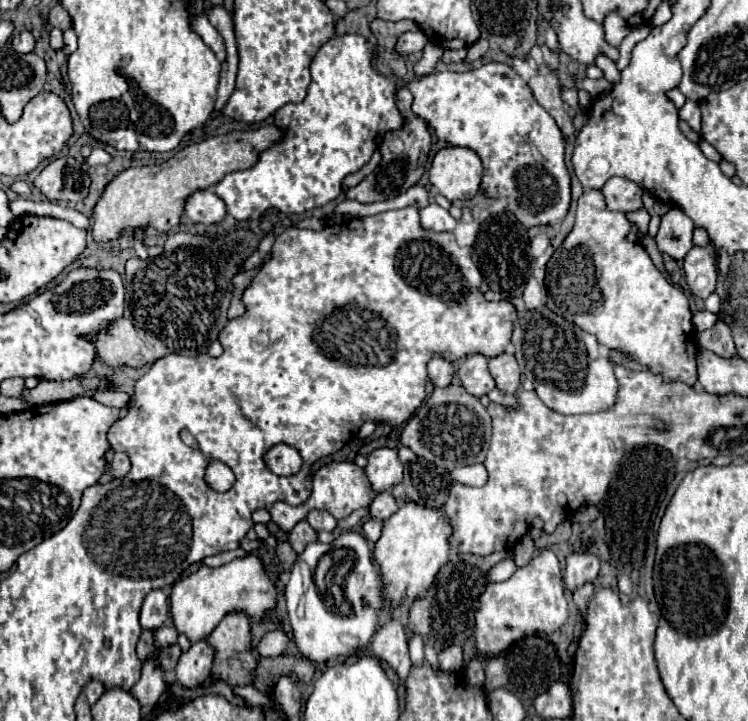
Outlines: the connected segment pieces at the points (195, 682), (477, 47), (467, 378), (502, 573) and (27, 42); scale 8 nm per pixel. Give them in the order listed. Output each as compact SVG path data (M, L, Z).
M200 640L190 646L186 654L180 656L176 666L176 682L184 688L198 688L208 676L212 668L214 652L208 648L206 640Z
M478 39L472 46L467 48L466 61L472 62L482 58L489 49L489 42L486 39Z
M470 354L458 370L458 378L462 382L462 386L466 388L468 394L482 398L486 396L490 390L496 388L490 372L488 372L488 358L480 356L480 354Z
M508 556L508 558L500 560L494 568L490 568L490 570L486 572L486 580L488 580L488 582L504 582L504 580L508 580L514 572L516 572L516 564L514 564L514 560Z
M22 32L22 34L18 34L18 36L12 38L12 48L14 48L16 52L20 52L20 54L32 52L34 46L36 46L36 40L34 40L32 32Z

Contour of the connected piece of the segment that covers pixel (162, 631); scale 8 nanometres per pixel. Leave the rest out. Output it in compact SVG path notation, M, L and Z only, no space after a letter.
M162 626L158 630L154 630L154 638L156 638L156 646L162 648L162 646L170 646L176 642L178 638L178 632L174 626Z

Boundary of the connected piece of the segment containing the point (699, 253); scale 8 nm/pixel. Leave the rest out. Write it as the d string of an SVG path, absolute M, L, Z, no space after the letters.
M712 244L706 248L694 246L686 254L682 270L690 292L698 298L708 298L716 288L716 250Z

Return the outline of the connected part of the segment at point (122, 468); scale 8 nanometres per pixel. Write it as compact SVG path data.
M116 452L114 454L114 460L112 460L112 474L116 476L116 478L122 478L122 476L126 476L128 472L130 472L130 458L126 456L126 454L122 454L122 452Z

